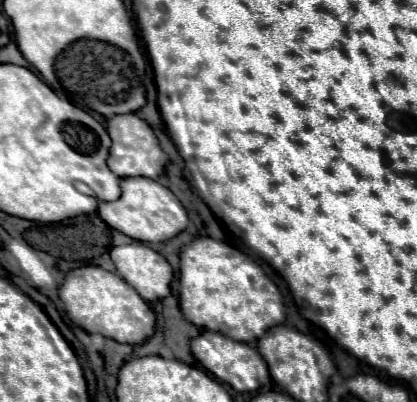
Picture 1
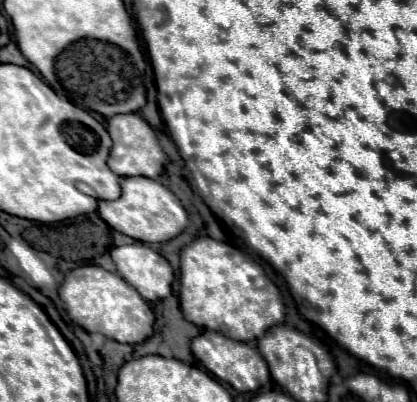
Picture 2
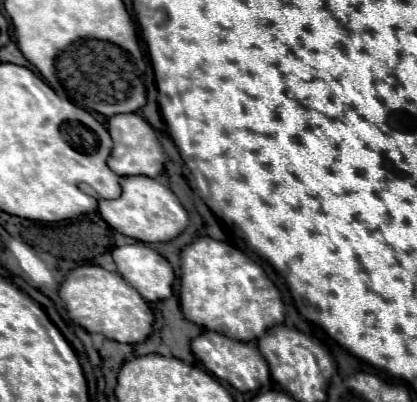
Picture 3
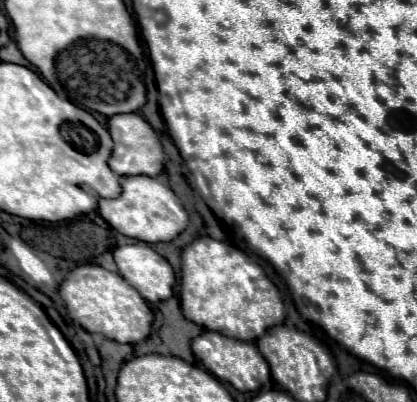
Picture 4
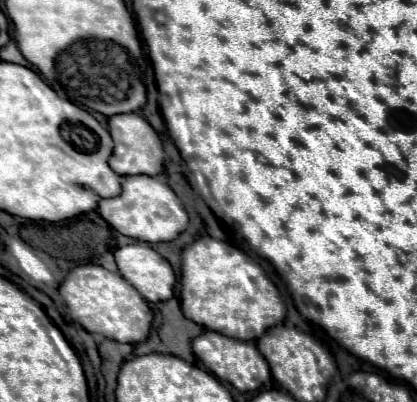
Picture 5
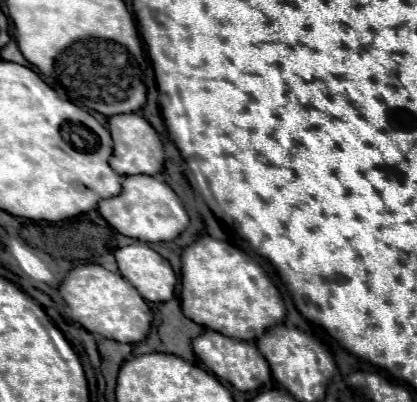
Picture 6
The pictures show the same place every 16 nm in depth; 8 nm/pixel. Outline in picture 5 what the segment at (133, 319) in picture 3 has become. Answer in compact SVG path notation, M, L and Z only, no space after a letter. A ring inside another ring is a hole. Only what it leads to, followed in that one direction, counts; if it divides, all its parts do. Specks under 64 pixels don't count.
M82 264L68 272L66 280L60 284L60 296L70 308L72 320L82 324L92 334L102 334L116 342L136 344L142 342L150 332L152 310L146 300L116 272L108 272L98 264Z

